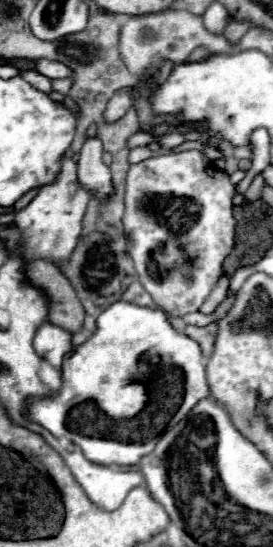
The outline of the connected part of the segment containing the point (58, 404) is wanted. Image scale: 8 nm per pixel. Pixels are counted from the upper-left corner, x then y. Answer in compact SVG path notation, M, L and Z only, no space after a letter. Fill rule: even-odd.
M114 302L96 320L94 336L64 358L62 388L46 400L32 400L30 418L56 438L66 436L82 448L86 458L98 464L134 466L154 450L154 442L204 398L210 388L204 374L204 358L196 340L176 332L162 310L150 310L132 302Z

